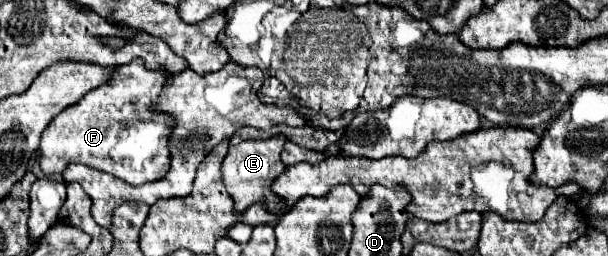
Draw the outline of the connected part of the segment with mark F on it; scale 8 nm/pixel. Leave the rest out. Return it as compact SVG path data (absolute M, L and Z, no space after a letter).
M143 59L115 69L105 85L89 91L79 103L61 111L47 131L43 131L39 145L43 173L61 175L67 163L83 163L135 187L163 179L171 169L169 137L175 121L169 113L151 113L149 109L169 81L171 73L163 69L149 71Z

